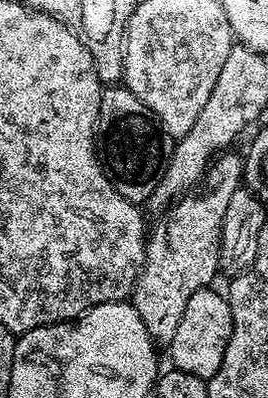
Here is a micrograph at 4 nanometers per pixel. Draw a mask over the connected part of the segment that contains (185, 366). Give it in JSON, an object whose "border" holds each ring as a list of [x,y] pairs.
{"border":[[[212,286],[199,289],[199,293],[191,293],[191,301],[187,301],[187,309],[179,321],[179,329],[175,329],[175,337],[167,344],[167,351],[173,358],[172,366],[178,371],[195,373],[195,377],[206,381],[216,373],[219,365],[223,365],[223,353],[227,349],[227,341],[231,341],[233,318],[231,305],[224,294],[213,291]]]}

